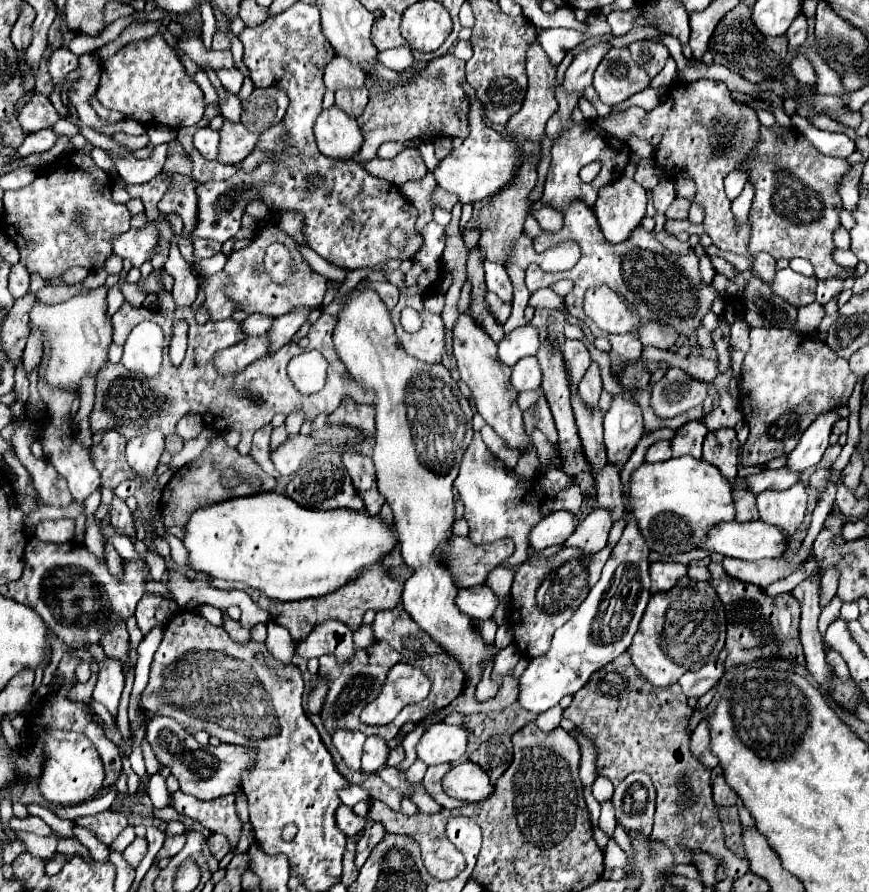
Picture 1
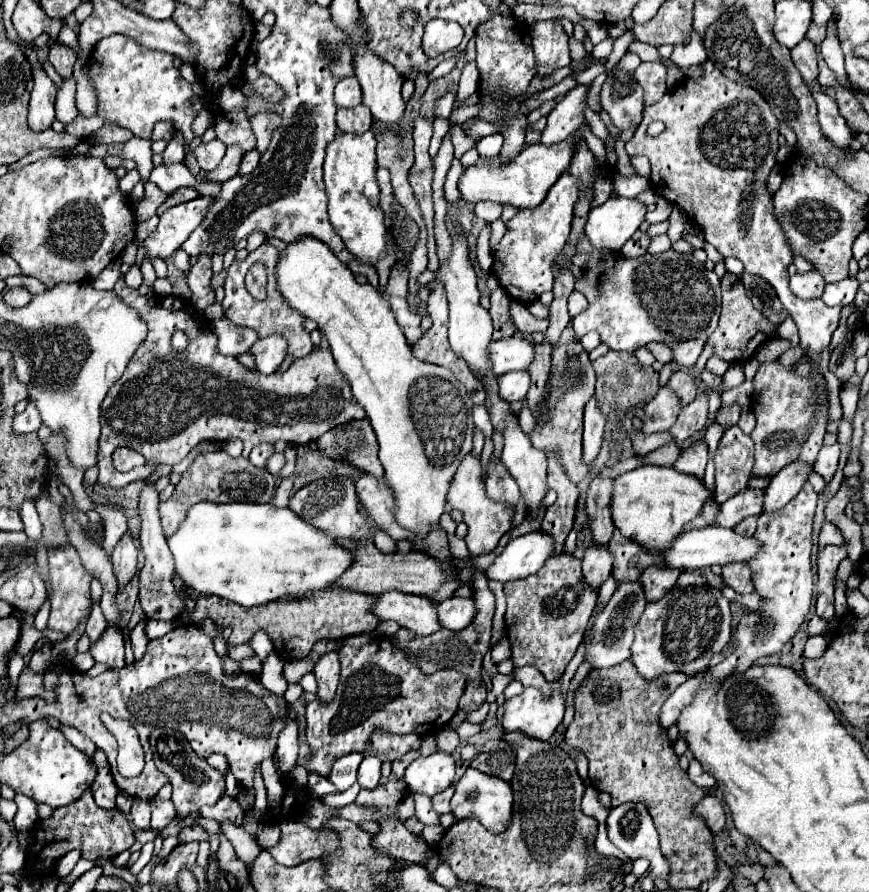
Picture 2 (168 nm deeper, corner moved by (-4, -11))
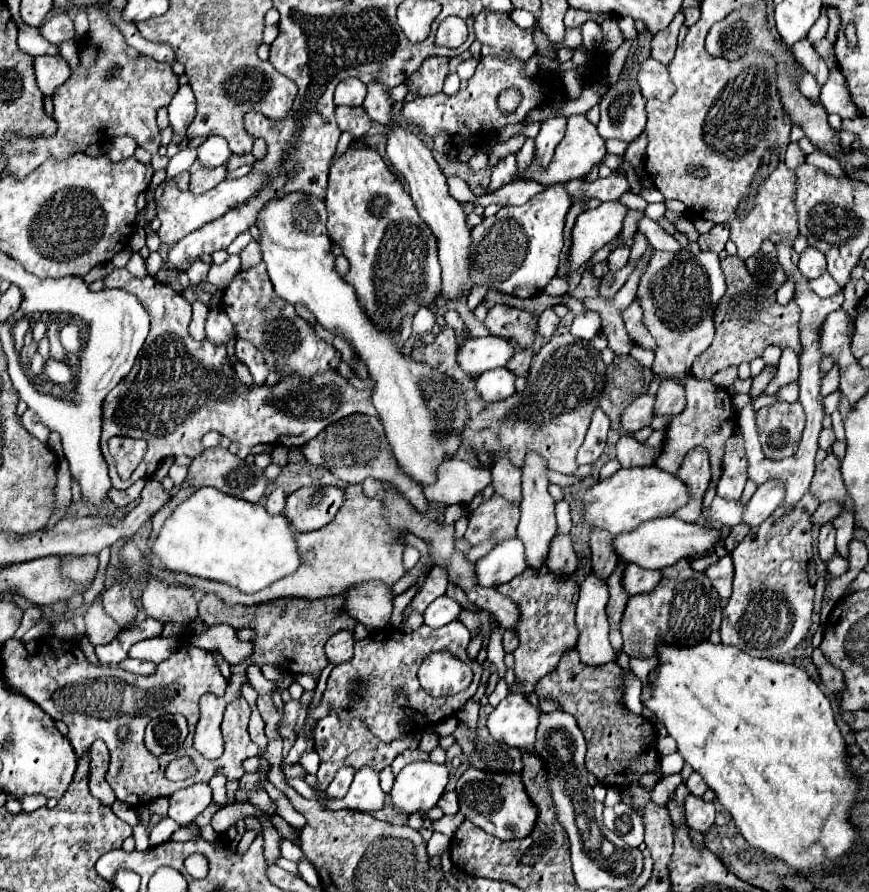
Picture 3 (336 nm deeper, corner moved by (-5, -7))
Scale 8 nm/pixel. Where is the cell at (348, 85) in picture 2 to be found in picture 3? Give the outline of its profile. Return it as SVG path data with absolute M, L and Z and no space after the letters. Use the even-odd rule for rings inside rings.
M346 78L336 86L334 102L336 102L336 106L340 106L340 104L362 106L364 96L366 96L366 84L358 78Z

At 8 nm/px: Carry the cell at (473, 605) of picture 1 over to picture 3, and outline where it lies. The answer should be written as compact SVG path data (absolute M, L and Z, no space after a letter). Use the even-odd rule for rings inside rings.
M440 596L436 598L424 612L424 624L428 624L430 628L440 628L444 624L450 624L454 620L458 620L460 612L462 612L462 604L458 604L454 598L450 596Z

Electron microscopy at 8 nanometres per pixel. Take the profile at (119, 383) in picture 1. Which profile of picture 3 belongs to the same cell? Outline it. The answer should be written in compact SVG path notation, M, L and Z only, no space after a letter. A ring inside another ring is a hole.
M114 268L106 278L106 288L122 288L126 292L132 292L138 296L138 300L142 302L142 306L146 308L146 312L150 314L150 322L152 322L152 330L146 338L146 344L142 346L134 368L130 370L130 374L118 382L118 386L114 390L110 390L110 394L104 400L104 422L102 422L102 454L104 460L108 462L108 470L110 470L110 452L108 452L108 440L112 436L130 436L130 438L144 438L148 442L148 452L146 458L140 462L140 466L134 470L130 480L120 480L120 478L110 478L112 486L116 490L126 490L128 486L132 486L138 478L150 478L158 466L158 462L166 456L198 456L200 454L200 438L210 432L216 430L224 436L228 436L230 440L240 442L240 458L246 460L246 456L250 454L250 450L256 444L282 444L288 448L300 448L304 446L308 440L312 440L314 436L320 434L320 430L324 430L328 424L346 418L350 414L368 414L368 416L378 416L376 408L370 402L370 392L368 390L356 390L346 378L342 378L338 372L324 372L312 380L300 380L300 376L288 376L284 380L280 380L274 386L252 386L248 388L246 384L240 382L240 378L236 376L234 368L228 362L228 354L226 348L214 346L210 344L206 338L204 340L194 340L188 332L188 324L192 318L192 308L190 304L184 300L184 296L180 296L178 292L174 292L170 286L158 282L152 276L146 278L136 278L132 276L126 268ZM180 366L198 366L198 376L180 376Z

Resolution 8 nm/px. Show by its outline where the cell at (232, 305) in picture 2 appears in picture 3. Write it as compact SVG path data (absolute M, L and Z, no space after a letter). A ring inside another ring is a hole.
M264 262L256 264L254 268L240 270L230 286L224 290L222 310L232 320L238 338L250 340L258 350L264 352L270 370L280 372L280 378L290 374L298 374L304 378L312 378L314 374L336 370L338 364L338 350L314 334L314 328L298 318L294 306L286 300L280 300L276 292L272 292L272 282L268 280L268 272Z

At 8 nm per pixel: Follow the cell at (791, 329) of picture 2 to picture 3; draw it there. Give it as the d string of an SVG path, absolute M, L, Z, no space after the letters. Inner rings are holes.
M787 280L776 292L776 301L780 305L786 305L793 297L794 281Z

